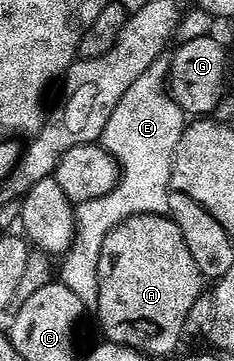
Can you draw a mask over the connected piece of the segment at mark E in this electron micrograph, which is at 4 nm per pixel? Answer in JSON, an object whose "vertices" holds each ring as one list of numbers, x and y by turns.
{"vertices":[[163,59,152,63,133,82,129,91,121,95,117,107,113,107,113,115,109,115,109,123,105,123,101,144,114,155,119,164,119,182,103,197,81,201,74,206,75,240,67,252,62,254,60,261,63,262,60,265,58,262,57,277,61,284,73,291,73,295,77,295,77,299,81,299,84,310,94,311,97,307,97,259,107,232,133,215,166,214,169,210,169,179,175,148,183,134,185,114,167,92,167,67,168,62]]}

